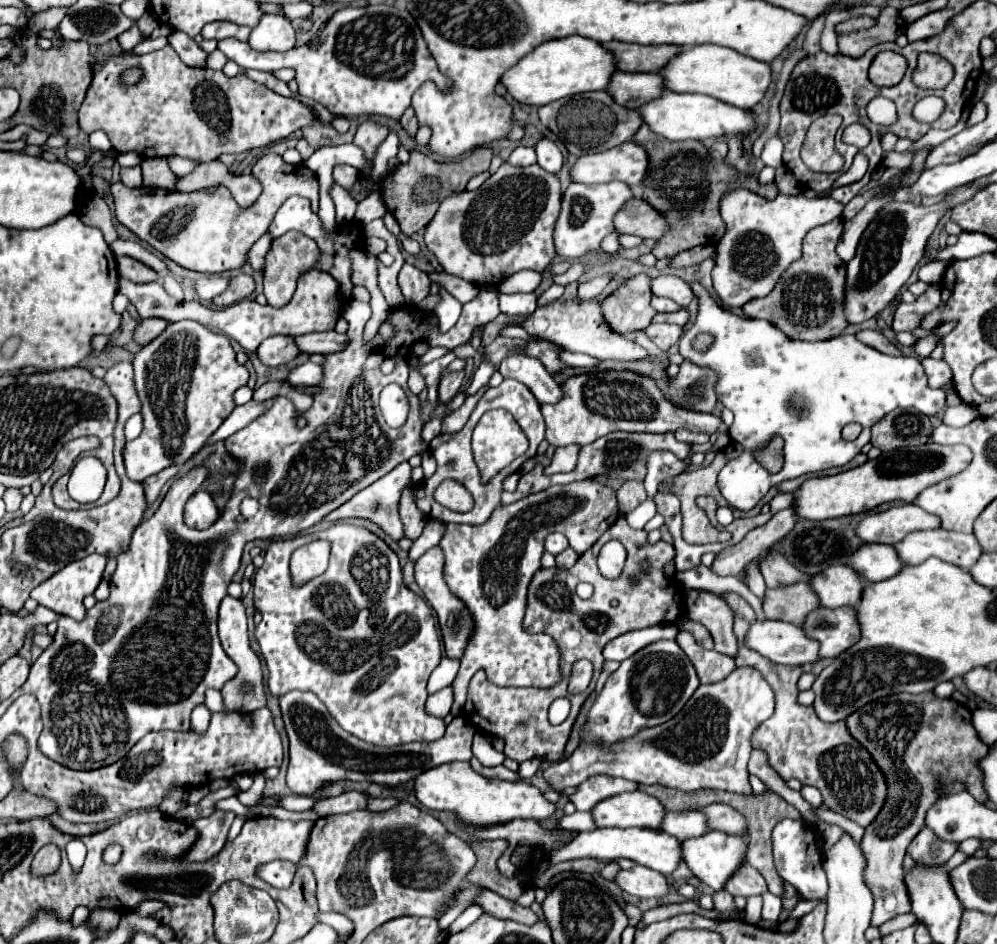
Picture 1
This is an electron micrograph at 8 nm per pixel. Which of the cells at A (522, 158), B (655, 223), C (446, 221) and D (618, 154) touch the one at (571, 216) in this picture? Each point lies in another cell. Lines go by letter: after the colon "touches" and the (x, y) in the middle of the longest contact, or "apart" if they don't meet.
A: apart
B: touches (618, 211)
C: touches (555, 225)
D: touches (605, 182)

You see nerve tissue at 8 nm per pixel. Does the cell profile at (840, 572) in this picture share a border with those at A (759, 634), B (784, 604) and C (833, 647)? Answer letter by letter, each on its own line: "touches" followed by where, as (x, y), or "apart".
A: apart
B: touches (814, 593)
C: touches (836, 607)

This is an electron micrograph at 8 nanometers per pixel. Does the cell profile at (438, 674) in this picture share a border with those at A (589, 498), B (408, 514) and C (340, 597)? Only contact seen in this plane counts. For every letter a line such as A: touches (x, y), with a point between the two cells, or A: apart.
A: touches (456, 674)
B: apart
C: touches (430, 674)

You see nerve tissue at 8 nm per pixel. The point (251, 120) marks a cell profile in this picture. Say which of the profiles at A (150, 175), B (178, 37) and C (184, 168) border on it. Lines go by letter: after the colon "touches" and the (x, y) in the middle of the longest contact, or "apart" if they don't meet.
A: touches (154, 157)
B: touches (182, 60)
C: touches (183, 157)

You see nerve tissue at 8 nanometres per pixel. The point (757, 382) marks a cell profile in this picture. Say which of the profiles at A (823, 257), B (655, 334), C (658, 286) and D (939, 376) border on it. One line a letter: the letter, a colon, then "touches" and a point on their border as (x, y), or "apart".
A: touches (790, 336)
B: touches (682, 336)
C: touches (691, 289)
D: touches (927, 379)

